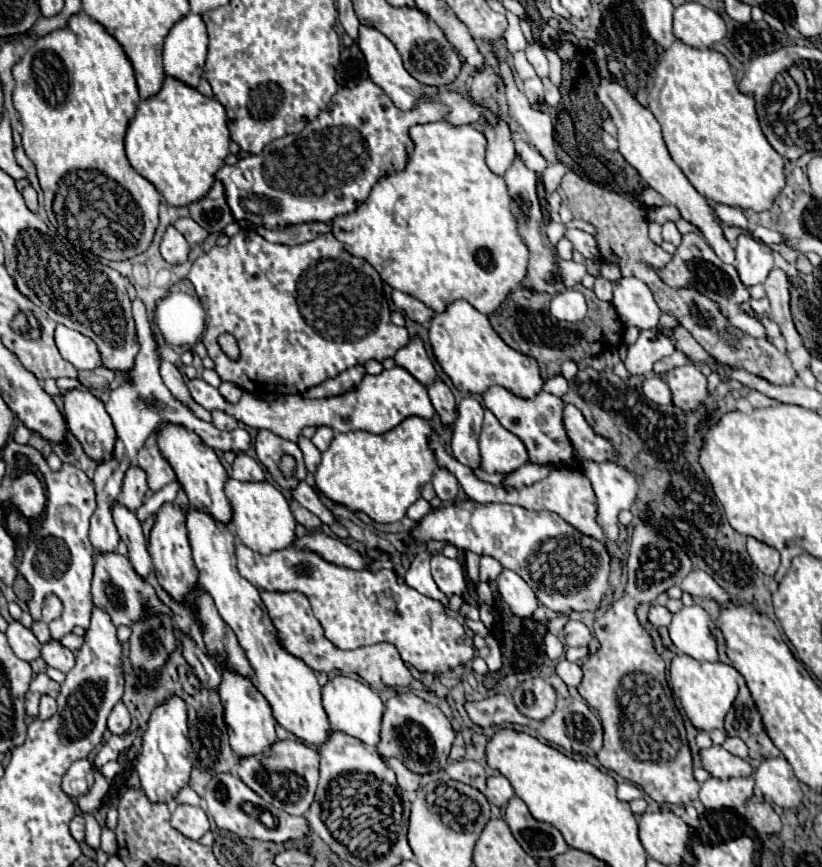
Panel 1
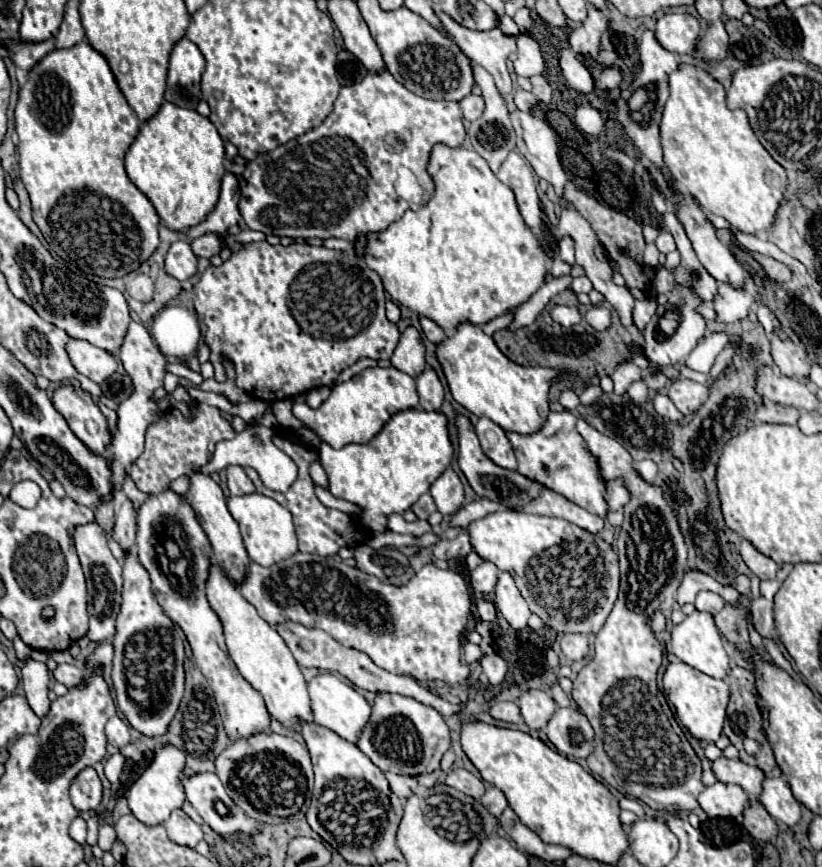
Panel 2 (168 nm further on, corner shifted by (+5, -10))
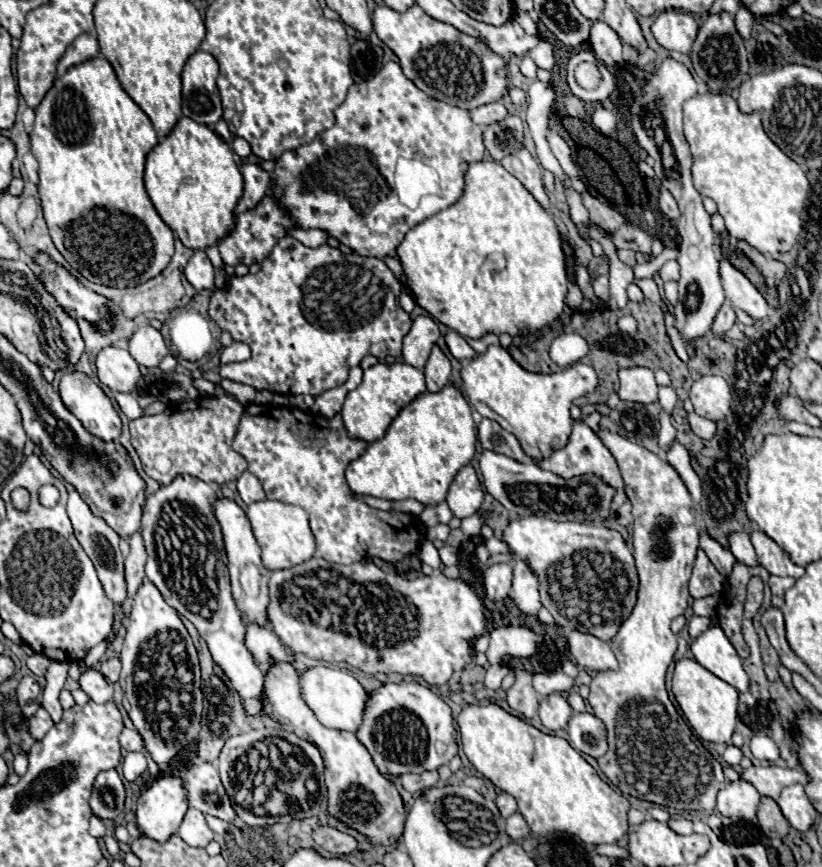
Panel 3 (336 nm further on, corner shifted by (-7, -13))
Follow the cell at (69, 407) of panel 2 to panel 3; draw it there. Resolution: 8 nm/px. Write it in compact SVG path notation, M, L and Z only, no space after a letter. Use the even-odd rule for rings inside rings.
M66 373L60 379L58 393L66 409L76 415L92 435L104 441L114 441L120 437L122 425L112 401L86 373Z

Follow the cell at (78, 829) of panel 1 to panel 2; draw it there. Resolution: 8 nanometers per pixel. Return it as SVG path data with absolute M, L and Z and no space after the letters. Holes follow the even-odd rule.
M76 818L72 824L70 824L70 838L74 840L74 842L78 842L78 844L86 844L86 822L84 822L84 818Z

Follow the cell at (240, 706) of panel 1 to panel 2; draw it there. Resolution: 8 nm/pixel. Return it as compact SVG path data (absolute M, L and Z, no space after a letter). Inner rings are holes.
M164 490L160 494L152 494L140 506L136 554L150 574L152 592L164 614L184 630L194 652L194 662L208 680L216 704L220 706L220 716L228 738L236 742L240 738L250 738L258 732L266 732L270 726L270 714L264 706L264 700L240 676L236 664L228 656L228 650L224 648L220 618L212 612L204 596L204 580L208 576L212 546L202 526L198 524L196 514L182 496Z

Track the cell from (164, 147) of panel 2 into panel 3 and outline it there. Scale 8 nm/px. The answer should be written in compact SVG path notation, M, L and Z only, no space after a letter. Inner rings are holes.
M182 117L172 133L164 137L146 157L146 173L144 173L146 191L150 195L150 201L162 221L178 235L178 239L188 249L206 249L210 245L216 245L220 239L224 239L234 229L234 207L242 197L244 181L242 173L232 157L232 151L228 143L220 139L210 127L204 127L188 117Z

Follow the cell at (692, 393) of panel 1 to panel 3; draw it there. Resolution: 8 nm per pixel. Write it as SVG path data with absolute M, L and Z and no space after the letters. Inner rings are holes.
M704 375L694 381L690 389L690 401L700 417L710 421L722 421L730 413L732 389L720 375Z

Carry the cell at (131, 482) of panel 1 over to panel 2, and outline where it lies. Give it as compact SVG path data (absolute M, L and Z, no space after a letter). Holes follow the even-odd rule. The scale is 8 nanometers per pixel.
M128 498L122 502L122 506L118 508L118 512L114 516L112 538L124 550L132 550L132 546L134 546L134 540L136 540L136 510L134 510L134 506Z

